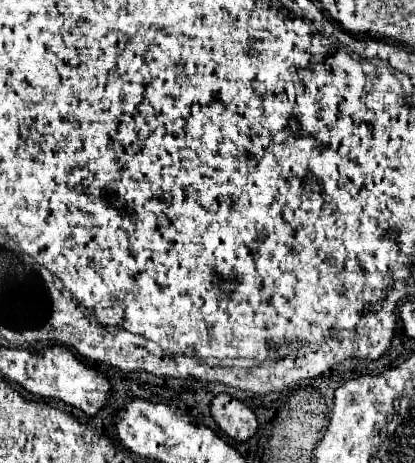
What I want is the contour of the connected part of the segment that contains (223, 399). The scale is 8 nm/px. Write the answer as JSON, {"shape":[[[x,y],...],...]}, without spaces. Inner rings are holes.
{"shape":[[[218,394],[212,400],[212,418],[224,434],[240,442],[250,440],[258,432],[256,414],[228,394]]]}

